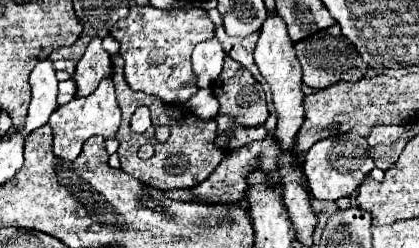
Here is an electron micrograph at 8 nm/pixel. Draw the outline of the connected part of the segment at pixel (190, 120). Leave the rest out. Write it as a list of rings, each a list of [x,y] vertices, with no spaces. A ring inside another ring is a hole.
[[[113,56],[113,82],[115,82],[115,92],[117,92],[117,102],[119,108],[123,112],[123,120],[117,132],[117,140],[119,140],[119,150],[117,156],[121,160],[121,168],[131,174],[133,178],[139,178],[141,182],[151,182],[153,186],[157,186],[159,190],[175,190],[175,188],[193,188],[199,182],[203,182],[215,168],[217,164],[223,160],[225,152],[215,148],[213,140],[217,134],[217,122],[215,120],[199,120],[195,114],[189,114],[187,108],[183,106],[175,106],[175,104],[165,104],[161,98],[155,98],[151,94],[143,94],[143,92],[133,92],[123,76],[123,58],[121,56]],[[135,106],[147,106],[151,110],[151,122],[153,126],[157,124],[169,124],[171,128],[171,136],[165,144],[159,144],[153,136],[153,128],[149,128],[143,134],[135,134],[129,128],[129,120],[135,112]],[[151,144],[153,146],[153,156],[143,160],[139,158],[139,148]]]

